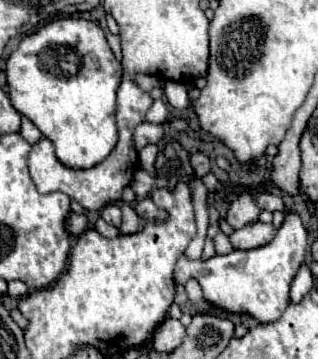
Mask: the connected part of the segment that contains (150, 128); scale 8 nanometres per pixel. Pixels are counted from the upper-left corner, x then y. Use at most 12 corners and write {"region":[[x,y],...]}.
{"region":[[141,122],[133,132],[133,148],[147,144],[163,138],[163,128]]}

